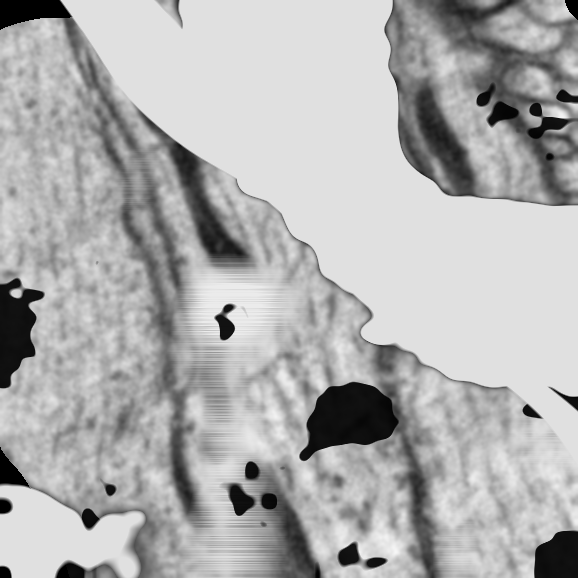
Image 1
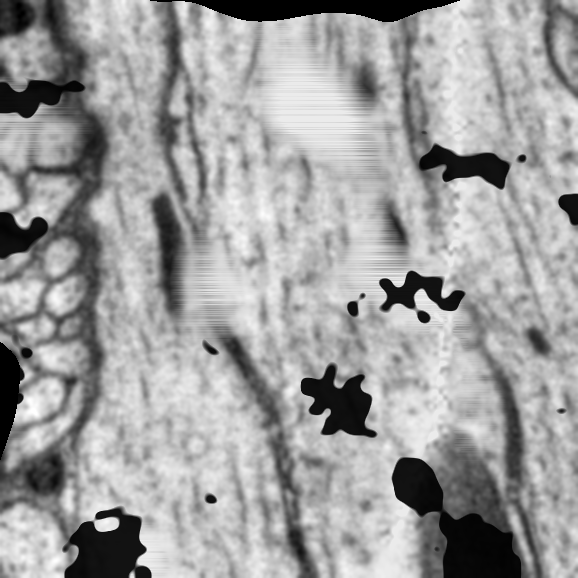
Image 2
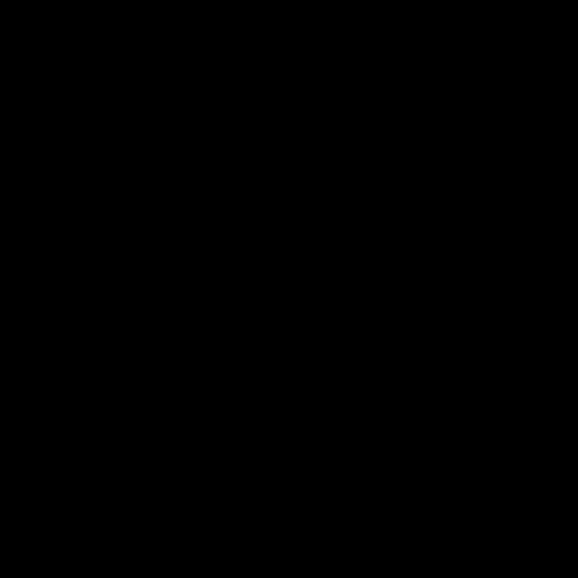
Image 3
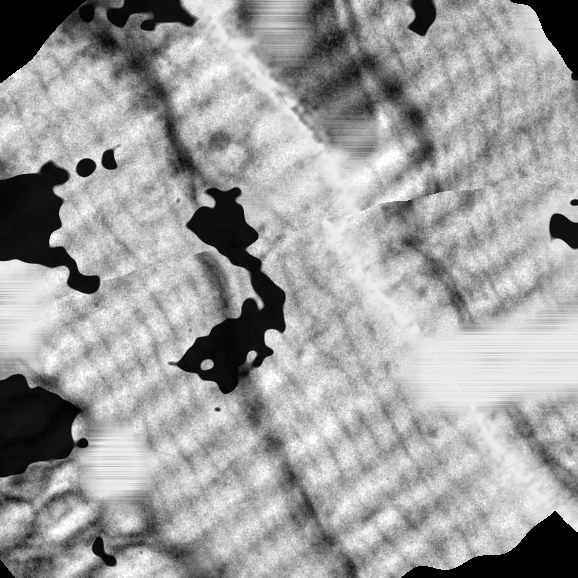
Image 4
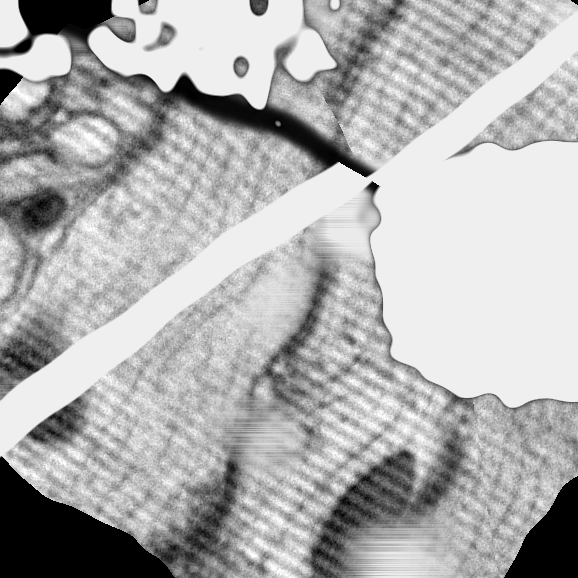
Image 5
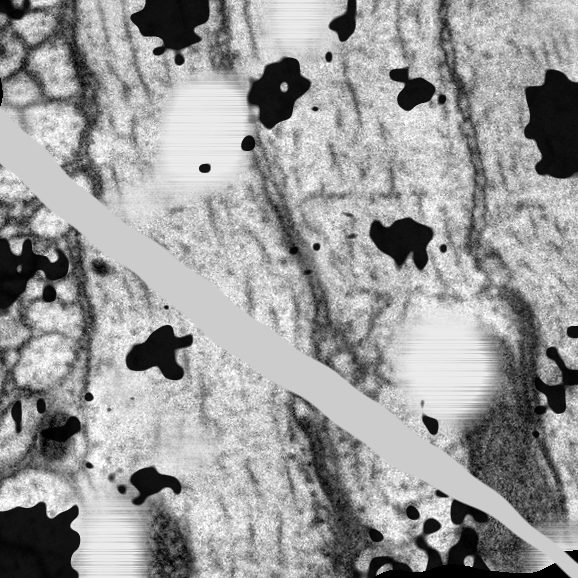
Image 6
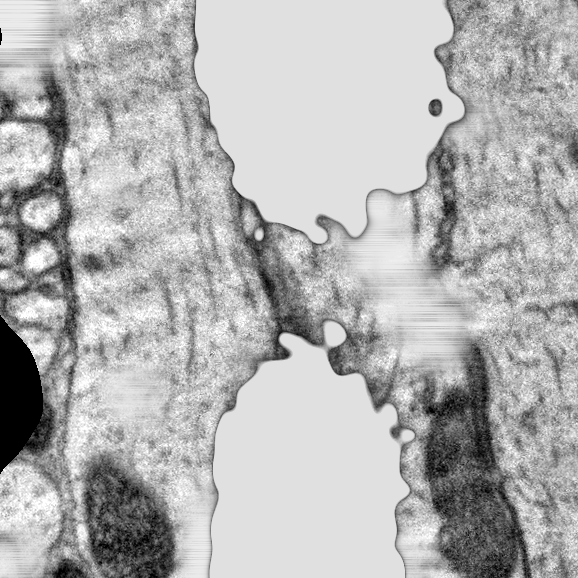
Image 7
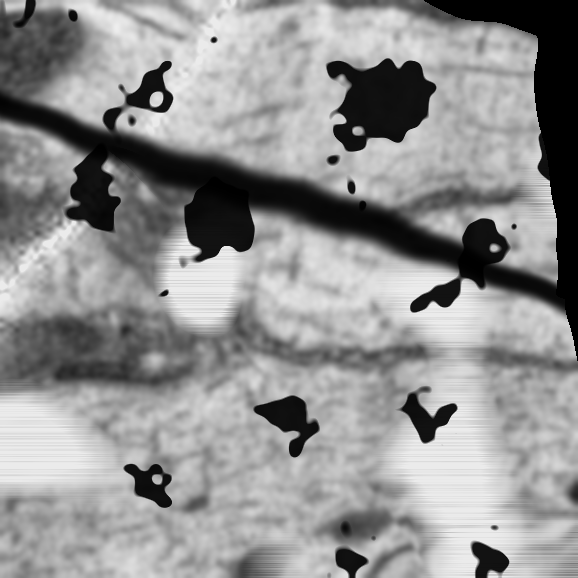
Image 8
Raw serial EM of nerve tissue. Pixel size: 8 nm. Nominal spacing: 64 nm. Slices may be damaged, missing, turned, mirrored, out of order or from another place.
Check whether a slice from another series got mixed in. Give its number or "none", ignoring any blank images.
none

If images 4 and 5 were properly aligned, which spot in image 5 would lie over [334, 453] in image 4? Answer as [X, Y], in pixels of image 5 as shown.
[373, 122]

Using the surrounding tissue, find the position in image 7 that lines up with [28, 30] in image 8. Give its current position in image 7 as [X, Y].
[100, 507]

